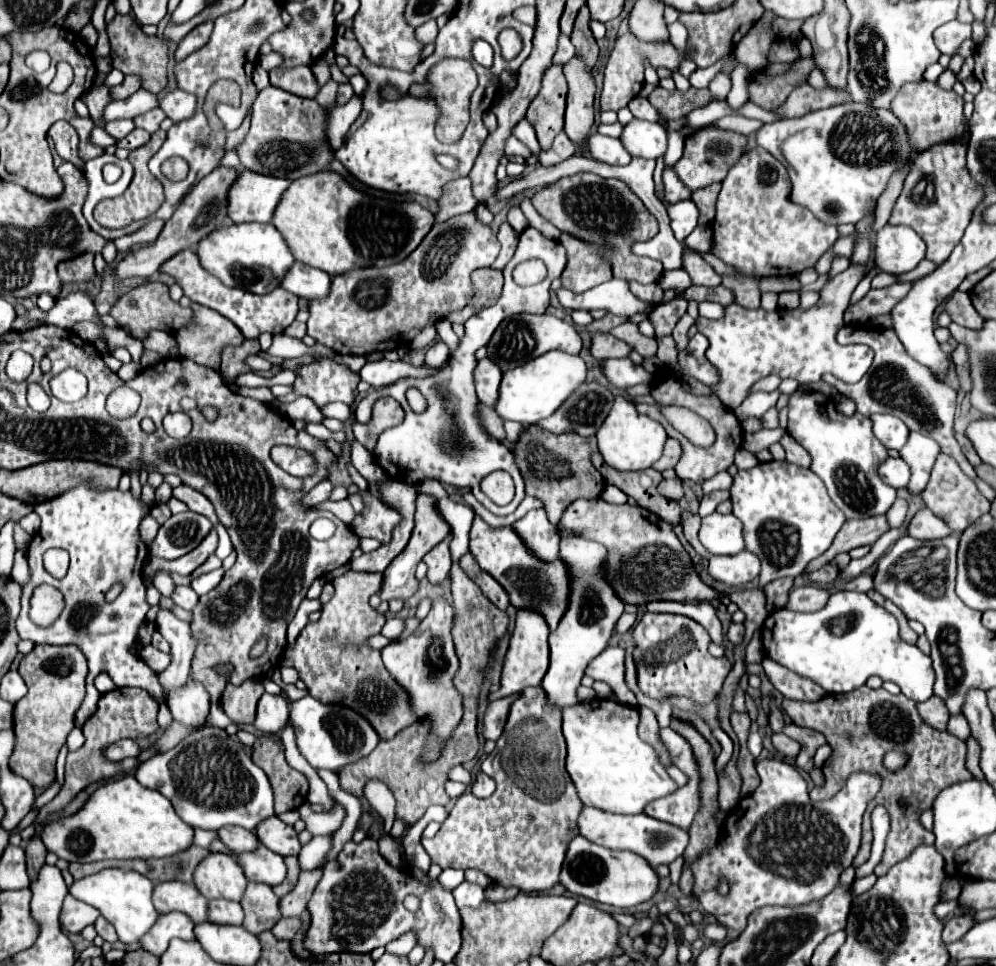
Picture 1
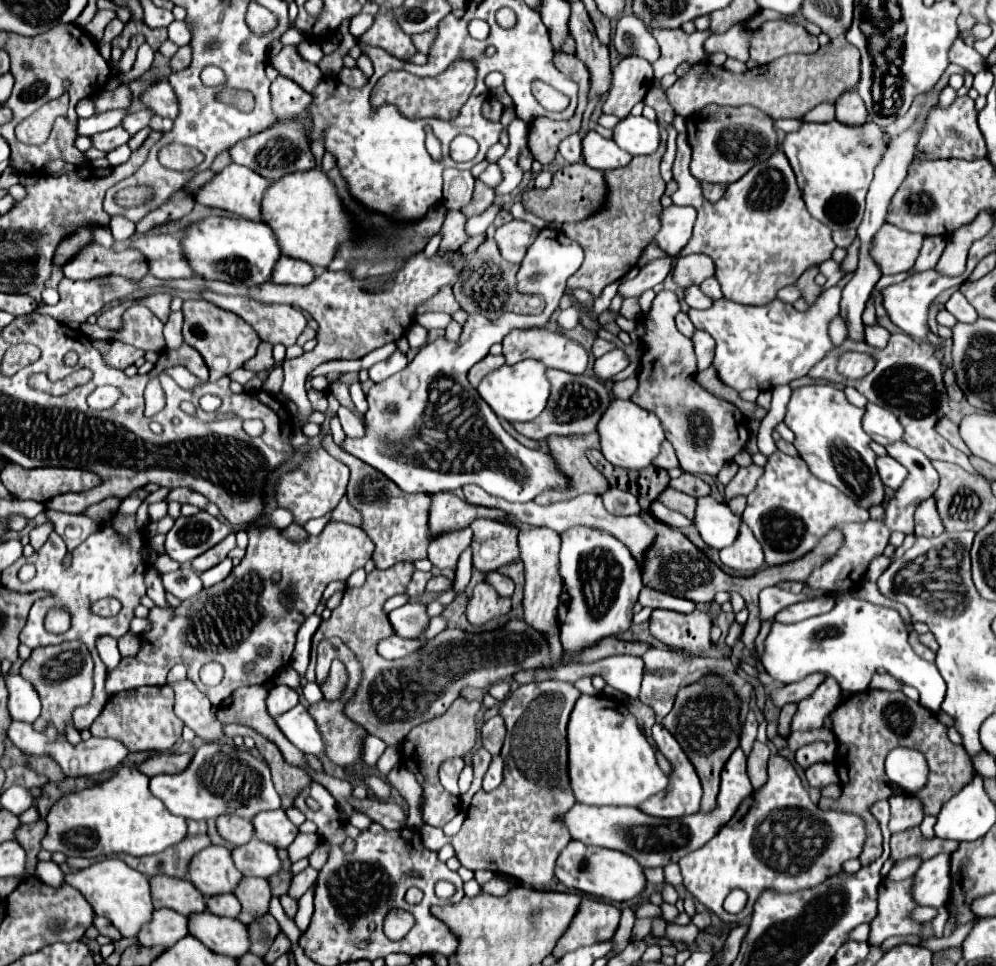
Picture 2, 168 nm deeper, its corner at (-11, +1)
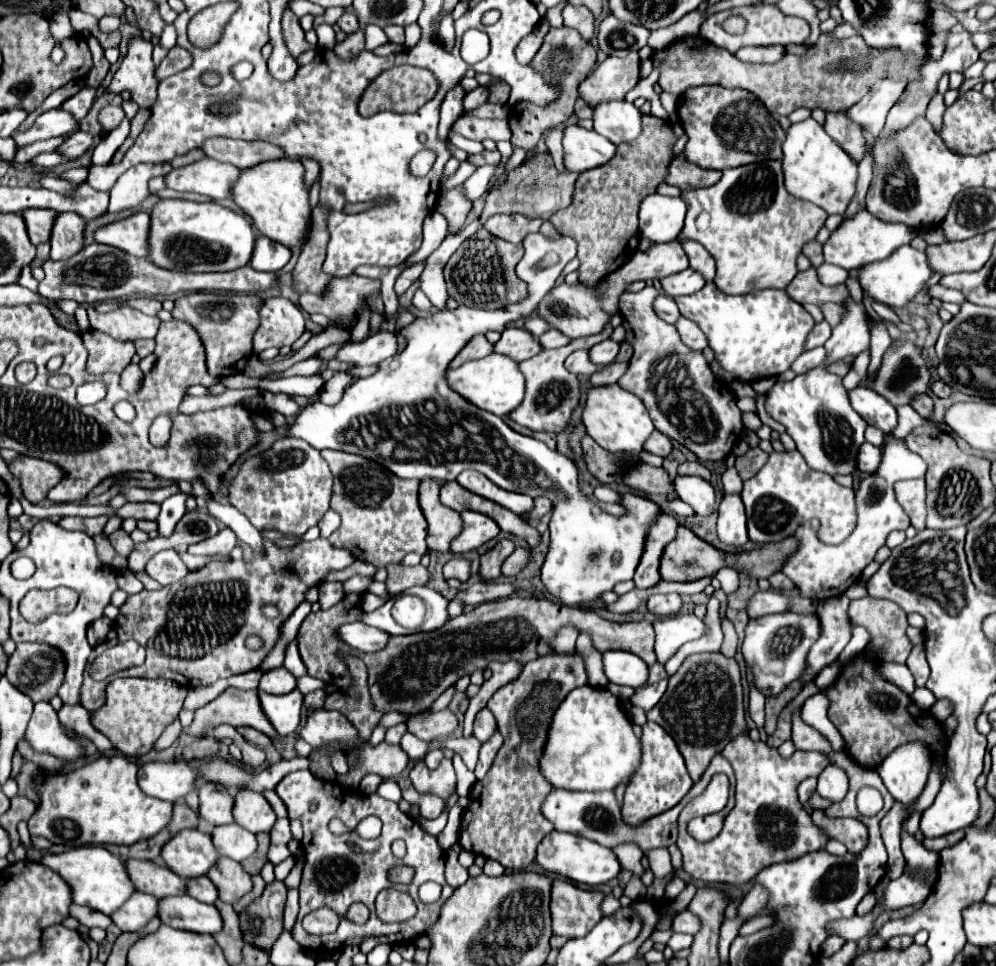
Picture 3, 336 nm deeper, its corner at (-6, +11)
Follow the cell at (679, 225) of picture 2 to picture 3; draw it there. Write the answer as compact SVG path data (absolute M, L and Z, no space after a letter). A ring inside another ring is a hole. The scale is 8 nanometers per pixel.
M650 194L640 204L640 234L656 244L672 242L684 226L686 202L678 196Z

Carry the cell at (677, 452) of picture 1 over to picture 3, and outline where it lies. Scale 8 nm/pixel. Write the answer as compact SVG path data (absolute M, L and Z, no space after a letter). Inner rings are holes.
M654 430L650 434L650 438L646 440L646 444L644 444L644 450L650 452L650 454L658 454L658 456L666 458L672 452L672 442L670 442L668 436L664 436L662 432Z

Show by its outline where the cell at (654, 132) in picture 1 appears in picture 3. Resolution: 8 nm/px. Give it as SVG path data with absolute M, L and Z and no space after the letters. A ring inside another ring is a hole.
M612 100L594 108L594 130L610 142L632 142L642 132L640 110L626 100Z

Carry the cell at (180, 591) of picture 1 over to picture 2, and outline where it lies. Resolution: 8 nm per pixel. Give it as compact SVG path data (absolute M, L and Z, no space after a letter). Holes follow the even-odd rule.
M183 566L169 574L161 574L161 578L163 578L165 590L177 596L179 600L189 600L203 588L199 574L189 566Z

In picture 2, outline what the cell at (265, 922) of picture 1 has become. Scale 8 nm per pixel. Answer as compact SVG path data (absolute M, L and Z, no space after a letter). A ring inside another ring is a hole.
M243 876L241 884L237 890L233 890L237 900L241 902L241 914L237 916L243 924L253 922L261 914L269 912L269 900L271 900L271 890L265 878L251 878Z

